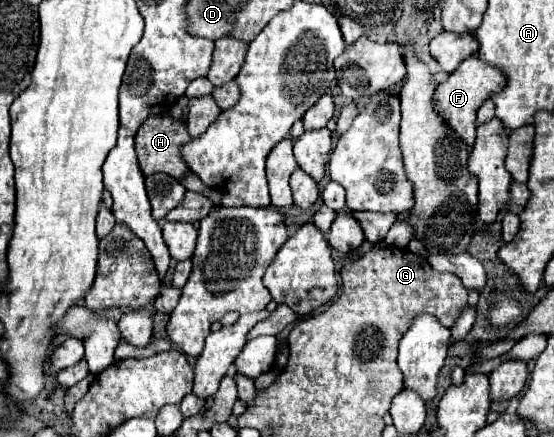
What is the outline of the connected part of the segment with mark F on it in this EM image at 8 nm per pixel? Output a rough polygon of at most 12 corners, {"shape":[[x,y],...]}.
{"shape":[[473,54],[435,90],[435,106],[471,146],[475,114],[507,78]]}

